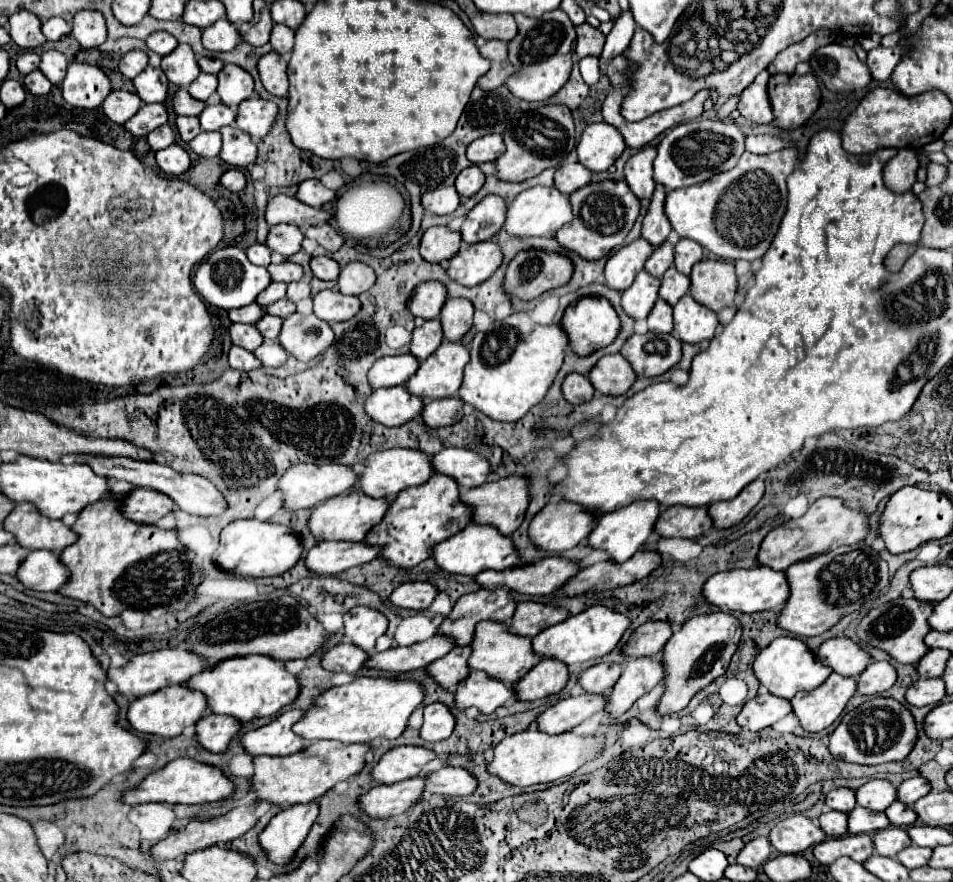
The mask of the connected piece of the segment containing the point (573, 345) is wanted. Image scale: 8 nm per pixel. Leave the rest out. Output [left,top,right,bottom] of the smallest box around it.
[560,297,620,357]

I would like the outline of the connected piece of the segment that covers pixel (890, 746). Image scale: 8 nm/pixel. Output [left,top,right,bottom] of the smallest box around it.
[830,697,916,765]

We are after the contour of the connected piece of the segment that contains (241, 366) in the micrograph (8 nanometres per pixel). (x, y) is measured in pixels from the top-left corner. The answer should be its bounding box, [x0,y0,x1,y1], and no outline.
[228,345,260,371]

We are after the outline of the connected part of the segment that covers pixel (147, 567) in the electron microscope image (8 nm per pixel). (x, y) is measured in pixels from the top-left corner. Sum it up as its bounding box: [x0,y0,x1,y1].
[60,495,202,617]

